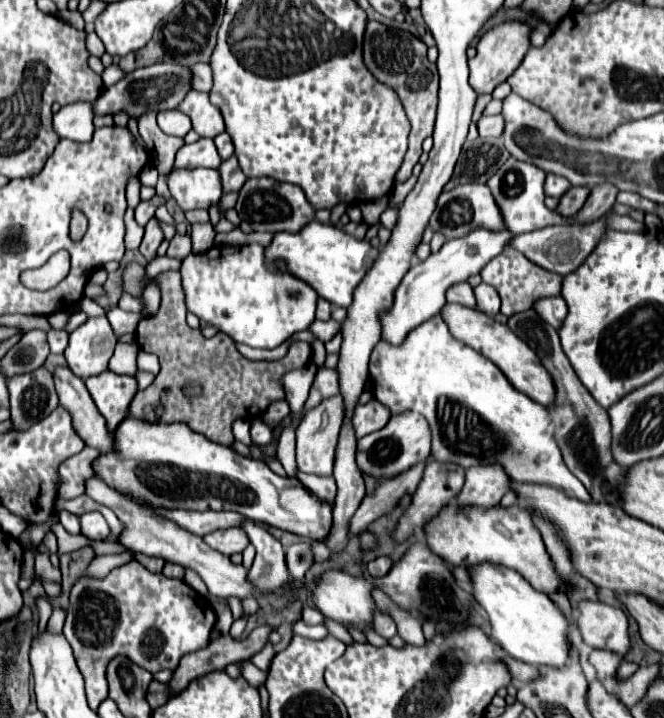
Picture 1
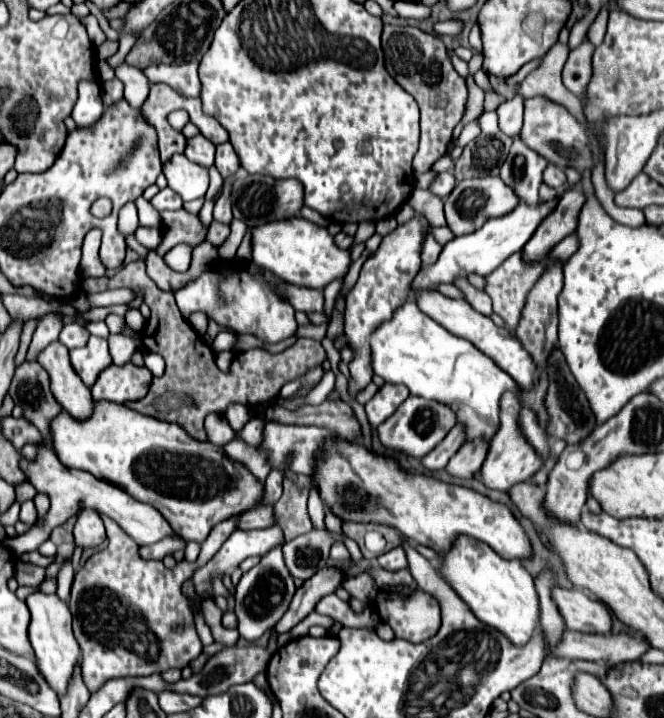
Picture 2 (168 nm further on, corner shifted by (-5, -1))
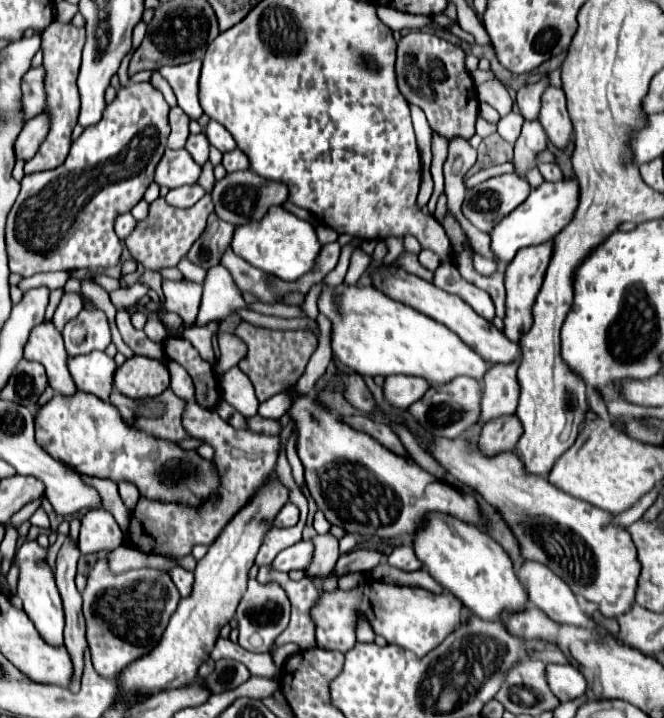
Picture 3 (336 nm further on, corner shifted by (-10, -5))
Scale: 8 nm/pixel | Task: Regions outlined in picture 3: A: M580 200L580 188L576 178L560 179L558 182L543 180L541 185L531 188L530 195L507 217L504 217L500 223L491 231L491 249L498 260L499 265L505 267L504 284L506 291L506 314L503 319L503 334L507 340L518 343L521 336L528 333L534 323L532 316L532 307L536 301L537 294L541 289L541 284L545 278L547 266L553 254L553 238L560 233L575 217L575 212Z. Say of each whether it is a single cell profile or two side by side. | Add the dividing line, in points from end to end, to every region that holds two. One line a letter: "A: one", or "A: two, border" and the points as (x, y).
A: two, border (551, 241), (524, 246), (505, 267)

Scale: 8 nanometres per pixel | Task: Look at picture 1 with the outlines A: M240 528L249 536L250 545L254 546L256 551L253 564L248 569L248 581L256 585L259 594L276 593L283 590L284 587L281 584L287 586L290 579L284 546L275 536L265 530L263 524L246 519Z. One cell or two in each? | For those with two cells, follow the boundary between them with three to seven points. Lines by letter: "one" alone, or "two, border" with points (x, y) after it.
A: one

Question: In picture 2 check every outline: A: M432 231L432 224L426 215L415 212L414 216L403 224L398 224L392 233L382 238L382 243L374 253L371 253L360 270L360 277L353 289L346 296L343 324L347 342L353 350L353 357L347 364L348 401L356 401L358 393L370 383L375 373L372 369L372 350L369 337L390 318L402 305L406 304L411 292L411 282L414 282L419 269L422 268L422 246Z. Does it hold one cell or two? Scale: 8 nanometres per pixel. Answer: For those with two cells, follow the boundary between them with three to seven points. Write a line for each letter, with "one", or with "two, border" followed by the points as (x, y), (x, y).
A: one

